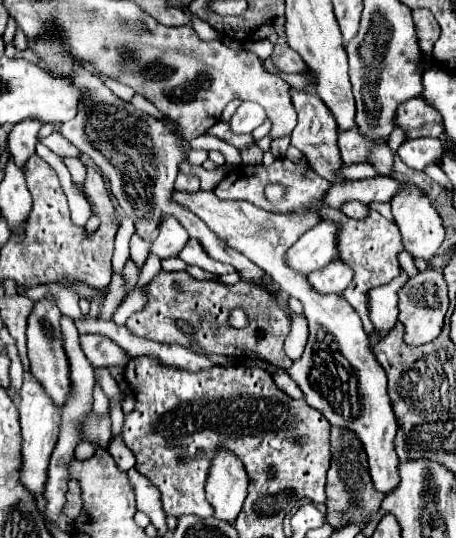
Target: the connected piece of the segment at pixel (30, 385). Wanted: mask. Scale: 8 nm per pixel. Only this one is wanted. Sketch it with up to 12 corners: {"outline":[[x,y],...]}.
{"outline":[[24,373],[22,469],[42,511],[42,485],[60,431],[52,397]]}

